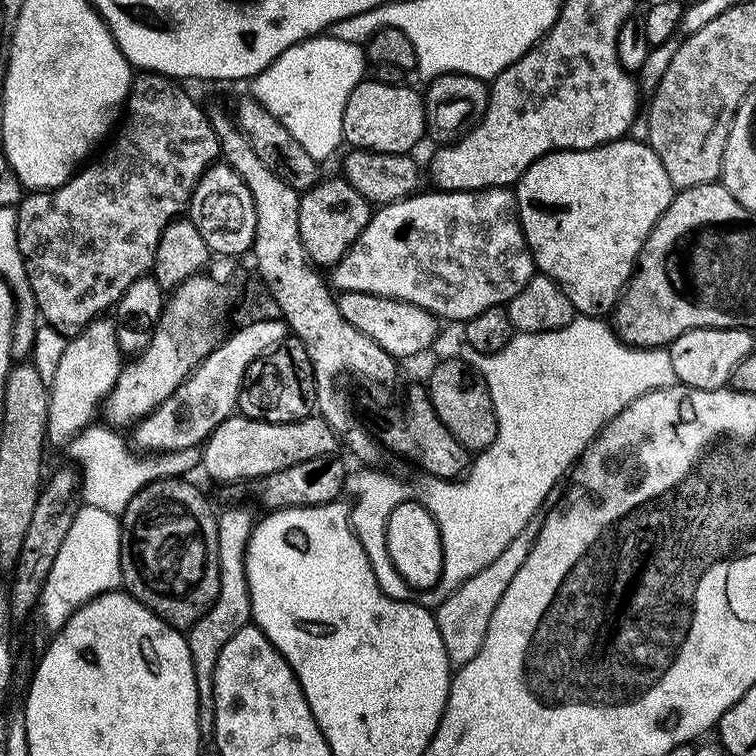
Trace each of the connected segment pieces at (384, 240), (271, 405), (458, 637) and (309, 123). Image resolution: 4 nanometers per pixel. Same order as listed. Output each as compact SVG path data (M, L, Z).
M479 188L476 192L441 192L439 190L421 190L407 196L405 200L396 200L392 204L381 204L373 211L366 230L350 246L342 259L330 270L330 284L333 289L340 292L361 292L362 294L378 294L382 298L394 298L402 302L410 302L432 316L444 320L457 320L463 322L482 314L482 310L490 310L507 305L509 300L530 282L530 278L537 271L536 263L524 240L524 232L520 229L520 221L514 215L514 196L508 188Z
M288 336L267 355L251 363L243 376L237 409L239 415L262 422L298 422L313 415L316 407L314 366L300 339Z
M536 512L534 518L530 518L530 522L526 522L526 526L522 526L522 531L510 541L510 546L506 546L506 550L502 550L502 554L498 554L498 558L494 558L494 562L490 562L490 566L478 570L478 574L474 574L474 578L466 578L466 582L462 582L462 586L458 586L458 590L454 590L446 599L435 605L437 608L434 608L434 615L438 634L442 634L448 662L453 669L466 666L466 662L470 662L474 658L474 654L478 654L478 650L482 650L486 629L490 627L490 618L494 614L498 602L502 602L502 594L506 594L506 586L510 586L510 582L514 582L514 574L518 574L522 562L526 562L526 558L538 538L538 530L542 530L543 521L544 512Z
M321 34L285 50L272 65L255 76L251 81L251 91L254 99L264 108L268 108L270 114L274 114L278 122L282 122L282 126L286 126L286 130L294 134L294 138L298 138L302 150L306 150L310 158L324 162L327 161L327 156L335 154L336 147L341 147L344 139L342 114L346 110L346 98L350 98L354 86L365 79L364 64L366 65L366 52L361 45L342 42L331 34Z

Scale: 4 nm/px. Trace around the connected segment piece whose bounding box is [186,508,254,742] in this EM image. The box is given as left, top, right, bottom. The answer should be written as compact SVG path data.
M228 508L219 513L216 521L218 530L218 566L220 567L220 589L218 598L210 610L194 626L187 629L188 649L194 666L196 679L196 717L201 741L208 742L216 734L216 707L214 706L214 670L218 666L218 654L222 646L238 634L252 620L252 603L246 578L244 555L248 549L248 539L254 527L254 515L248 508Z

